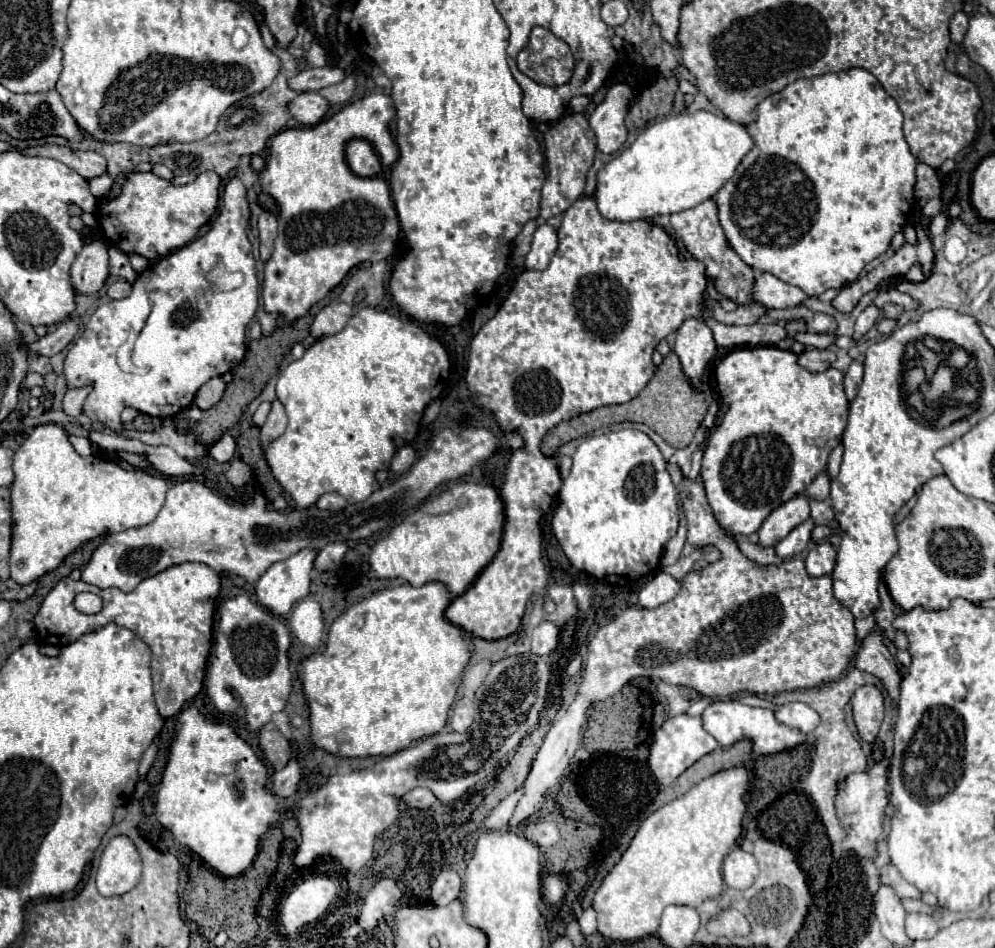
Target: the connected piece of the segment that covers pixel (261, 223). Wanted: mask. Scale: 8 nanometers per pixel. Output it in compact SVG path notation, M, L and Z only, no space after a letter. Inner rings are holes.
M264 211L258 219L258 231L260 231L260 259L266 263L272 255L274 249L274 239L276 239L276 217L268 211Z

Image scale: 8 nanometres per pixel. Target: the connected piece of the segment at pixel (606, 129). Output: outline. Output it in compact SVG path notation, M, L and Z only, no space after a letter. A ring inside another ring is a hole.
M612 85L606 99L596 107L590 117L590 129L598 139L598 149L602 153L616 153L626 141L624 117L632 103L632 89L628 85Z

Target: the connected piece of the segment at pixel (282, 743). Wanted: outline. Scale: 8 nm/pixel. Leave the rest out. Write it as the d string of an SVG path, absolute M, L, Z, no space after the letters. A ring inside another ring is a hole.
M268 723L258 733L258 745L274 769L282 769L290 761L290 743L274 723Z

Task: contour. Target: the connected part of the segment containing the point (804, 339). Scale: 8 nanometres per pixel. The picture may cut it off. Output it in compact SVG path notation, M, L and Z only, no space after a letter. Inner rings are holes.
M796 333L792 339L806 345L806 347L826 349L836 341L836 335L828 335L828 333Z

